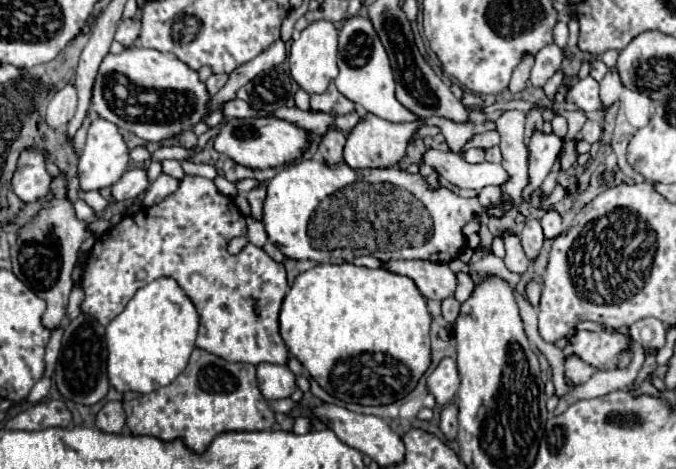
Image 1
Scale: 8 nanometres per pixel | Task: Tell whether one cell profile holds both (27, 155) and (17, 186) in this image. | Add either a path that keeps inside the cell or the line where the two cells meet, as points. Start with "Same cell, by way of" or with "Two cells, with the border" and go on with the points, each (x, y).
Same cell, by way of (17, 180)

